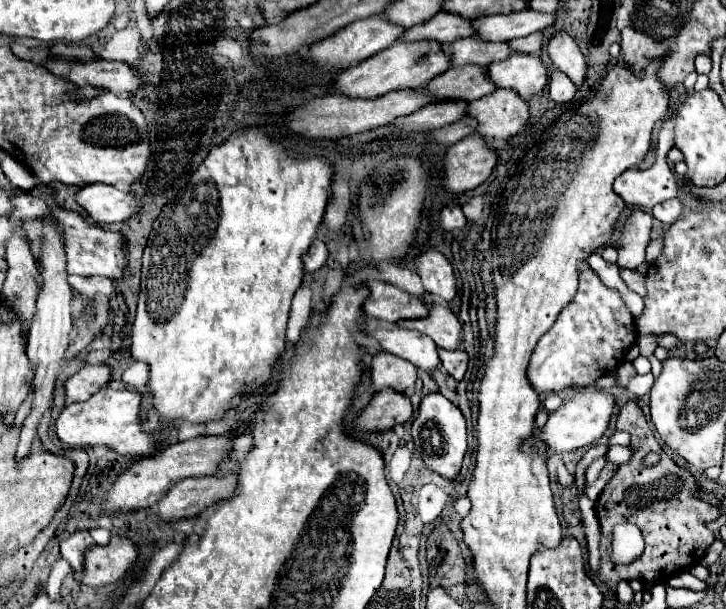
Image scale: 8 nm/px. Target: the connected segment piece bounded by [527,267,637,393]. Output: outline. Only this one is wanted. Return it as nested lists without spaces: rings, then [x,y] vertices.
[[[583,267],[579,273],[579,289],[573,301],[561,309],[555,325],[543,335],[533,349],[527,369],[529,385],[537,393],[561,391],[567,387],[589,389],[595,379],[615,371],[625,361],[625,351],[637,339],[633,315],[625,307],[621,295],[615,289],[603,285],[599,275]]]

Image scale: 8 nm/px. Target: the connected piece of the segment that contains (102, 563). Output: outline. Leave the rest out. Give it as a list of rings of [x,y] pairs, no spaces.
[[[113,535],[107,545],[93,545],[85,551],[83,579],[89,587],[103,587],[117,583],[125,577],[125,571],[133,567],[137,559],[135,545],[119,535]]]

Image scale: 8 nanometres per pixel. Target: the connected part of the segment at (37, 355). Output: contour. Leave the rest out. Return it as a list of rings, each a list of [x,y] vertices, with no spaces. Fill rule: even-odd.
[[[45,219],[43,225],[45,225],[43,255],[41,255],[43,287],[37,297],[37,313],[33,317],[33,325],[31,325],[29,341],[27,341],[27,357],[35,365],[35,373],[29,381],[29,385],[33,387],[33,405],[31,405],[31,413],[27,415],[27,419],[23,421],[23,427],[21,427],[21,439],[19,439],[19,447],[15,453],[17,461],[21,461],[29,455],[31,443],[37,435],[37,427],[39,427],[43,415],[47,413],[47,409],[51,407],[55,379],[59,375],[59,369],[63,367],[65,349],[69,343],[71,327],[73,327],[73,323],[71,323],[71,287],[67,283],[67,273],[65,273],[65,251],[61,247],[61,235],[57,235],[55,223],[51,219]]]

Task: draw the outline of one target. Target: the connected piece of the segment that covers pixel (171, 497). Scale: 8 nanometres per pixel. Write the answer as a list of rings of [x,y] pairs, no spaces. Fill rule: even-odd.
[[[237,475],[193,477],[179,481],[161,501],[159,517],[165,521],[195,517],[217,501],[229,499],[237,487]]]

